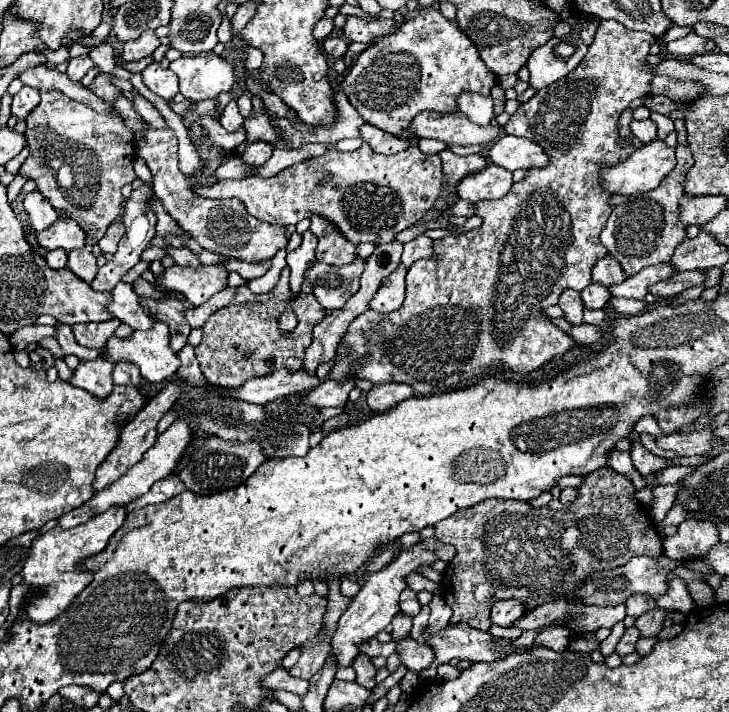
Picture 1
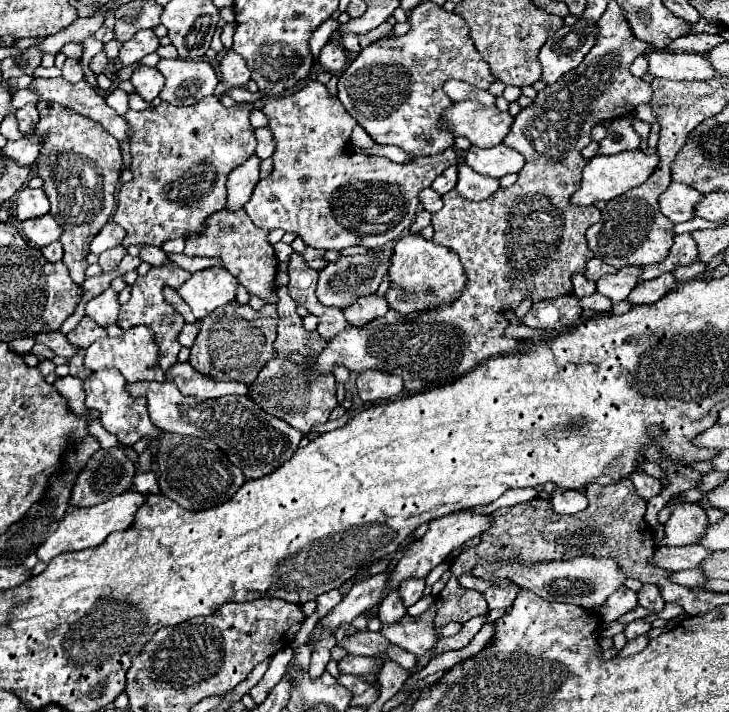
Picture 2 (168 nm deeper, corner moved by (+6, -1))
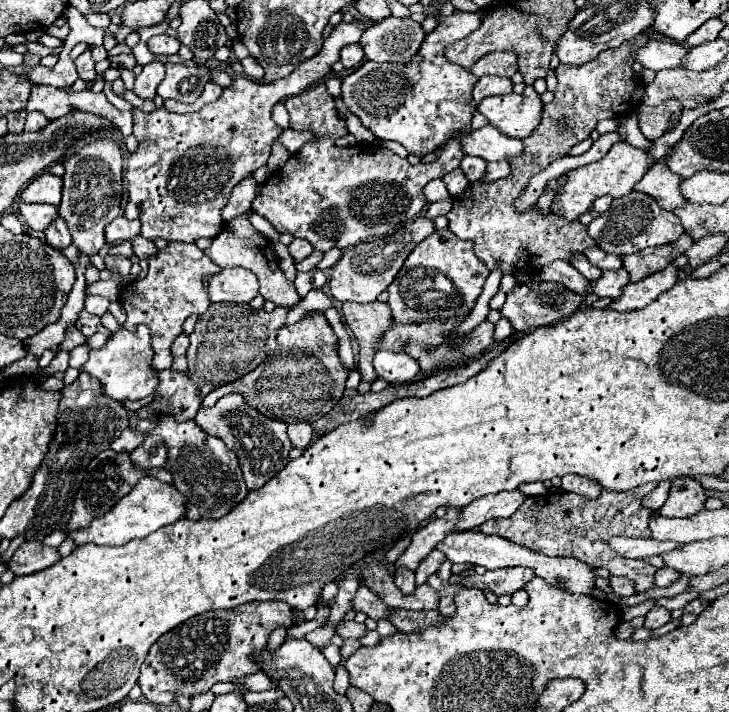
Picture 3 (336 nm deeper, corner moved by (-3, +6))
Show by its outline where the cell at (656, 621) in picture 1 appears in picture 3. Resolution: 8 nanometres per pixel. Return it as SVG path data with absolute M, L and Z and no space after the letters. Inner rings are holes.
M662 568L662 570L658 570L656 576L654 576L654 586L666 588L666 586L670 586L672 582L676 582L678 576L680 576L680 572L674 572L672 568Z

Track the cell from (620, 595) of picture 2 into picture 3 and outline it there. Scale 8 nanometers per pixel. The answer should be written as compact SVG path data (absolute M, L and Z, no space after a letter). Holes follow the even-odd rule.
M610 576L610 586L620 596L632 596L632 594L636 594L634 582L630 582L630 578L626 578L626 576Z

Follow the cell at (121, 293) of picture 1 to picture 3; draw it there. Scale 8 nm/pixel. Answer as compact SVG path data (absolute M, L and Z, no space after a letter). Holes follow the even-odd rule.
M88 296L84 308L86 308L90 314L102 316L102 314L108 312L108 306L110 306L110 300L108 300L108 298L102 298L102 296Z

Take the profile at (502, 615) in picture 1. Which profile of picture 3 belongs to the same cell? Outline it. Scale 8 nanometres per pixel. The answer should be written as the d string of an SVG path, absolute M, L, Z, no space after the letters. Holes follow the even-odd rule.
M514 566L514 568L502 568L502 570L488 570L484 576L470 576L462 584L466 588L478 588L478 590L492 590L496 596L512 596L516 590L522 590L528 580L534 578L534 572L530 568Z

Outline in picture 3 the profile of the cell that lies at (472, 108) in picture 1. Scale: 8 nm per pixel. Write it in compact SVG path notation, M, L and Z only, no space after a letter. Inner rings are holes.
M482 76L472 90L472 96L476 102L484 100L486 96L494 94L510 94L512 92L512 82L510 78L500 78L500 76Z

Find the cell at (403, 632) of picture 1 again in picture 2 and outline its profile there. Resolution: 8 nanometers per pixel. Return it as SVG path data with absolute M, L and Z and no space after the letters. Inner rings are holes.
M391 591L391 595L387 595L379 605L379 619L385 623L395 623L405 613L407 613L407 607L403 605L399 591Z

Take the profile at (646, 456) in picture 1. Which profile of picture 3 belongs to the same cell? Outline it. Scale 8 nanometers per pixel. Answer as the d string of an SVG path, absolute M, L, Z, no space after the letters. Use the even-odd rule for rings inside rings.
M666 480L666 482L658 482L658 486L656 486L650 494L644 496L642 504L644 504L646 508L650 508L650 510L658 510L658 508L662 508L662 504L666 502L668 490L670 490L670 482L668 482L668 480Z

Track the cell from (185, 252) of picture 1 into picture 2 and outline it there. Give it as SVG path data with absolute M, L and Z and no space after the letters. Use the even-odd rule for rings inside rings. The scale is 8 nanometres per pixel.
M143 247L139 253L139 259L153 265L153 267L161 267L161 265L169 263L167 253L161 247Z

